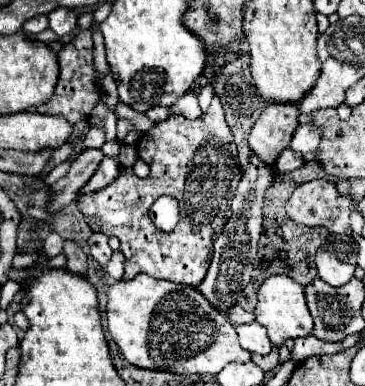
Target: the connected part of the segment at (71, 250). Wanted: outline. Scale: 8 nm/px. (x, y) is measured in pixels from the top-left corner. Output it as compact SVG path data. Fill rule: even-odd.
M67 240L63 250L67 254L67 270L81 270L81 274L87 274L87 254L83 252L83 248L75 240Z

